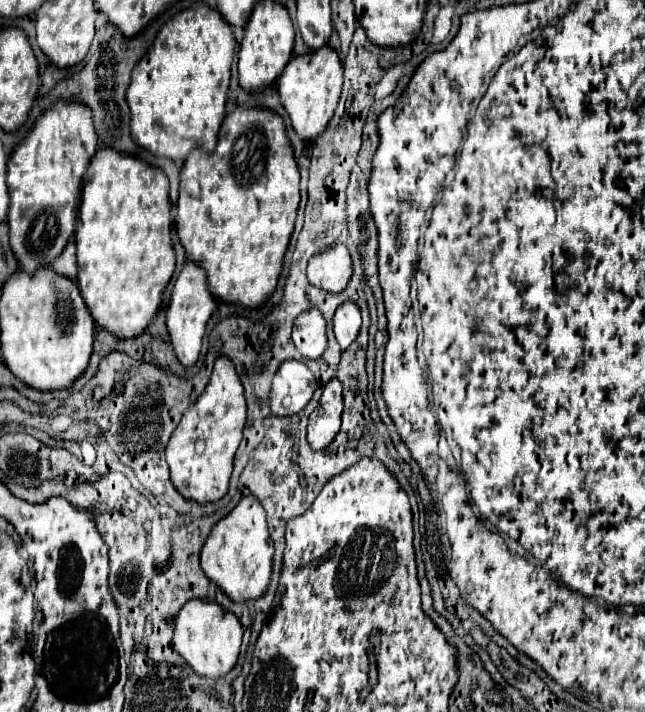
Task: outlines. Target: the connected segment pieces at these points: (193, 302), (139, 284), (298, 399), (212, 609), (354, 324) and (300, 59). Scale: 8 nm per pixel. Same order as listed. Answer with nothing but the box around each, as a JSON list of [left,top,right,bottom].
[[167,262,215,368],[75,148,175,340],[269,360,317,416],[175,600,243,678],[333,302,361,350],[277,46,343,142]]

